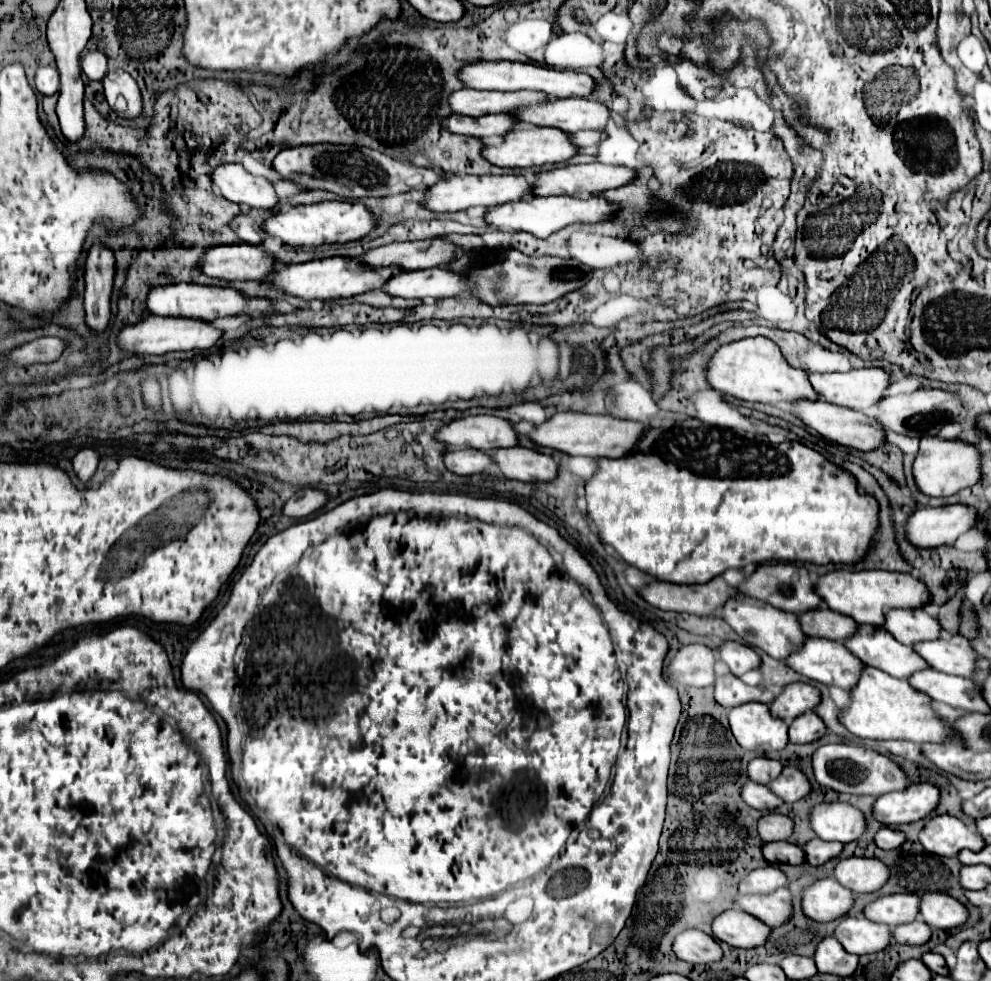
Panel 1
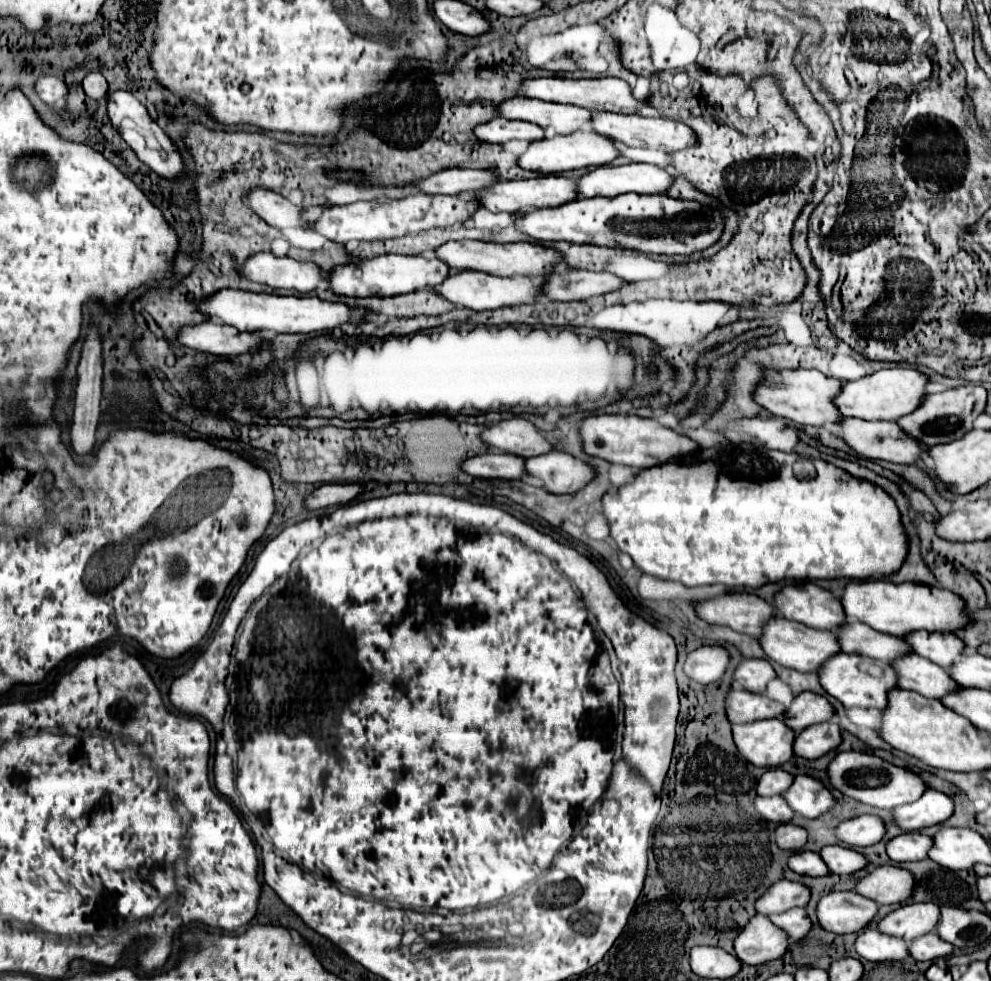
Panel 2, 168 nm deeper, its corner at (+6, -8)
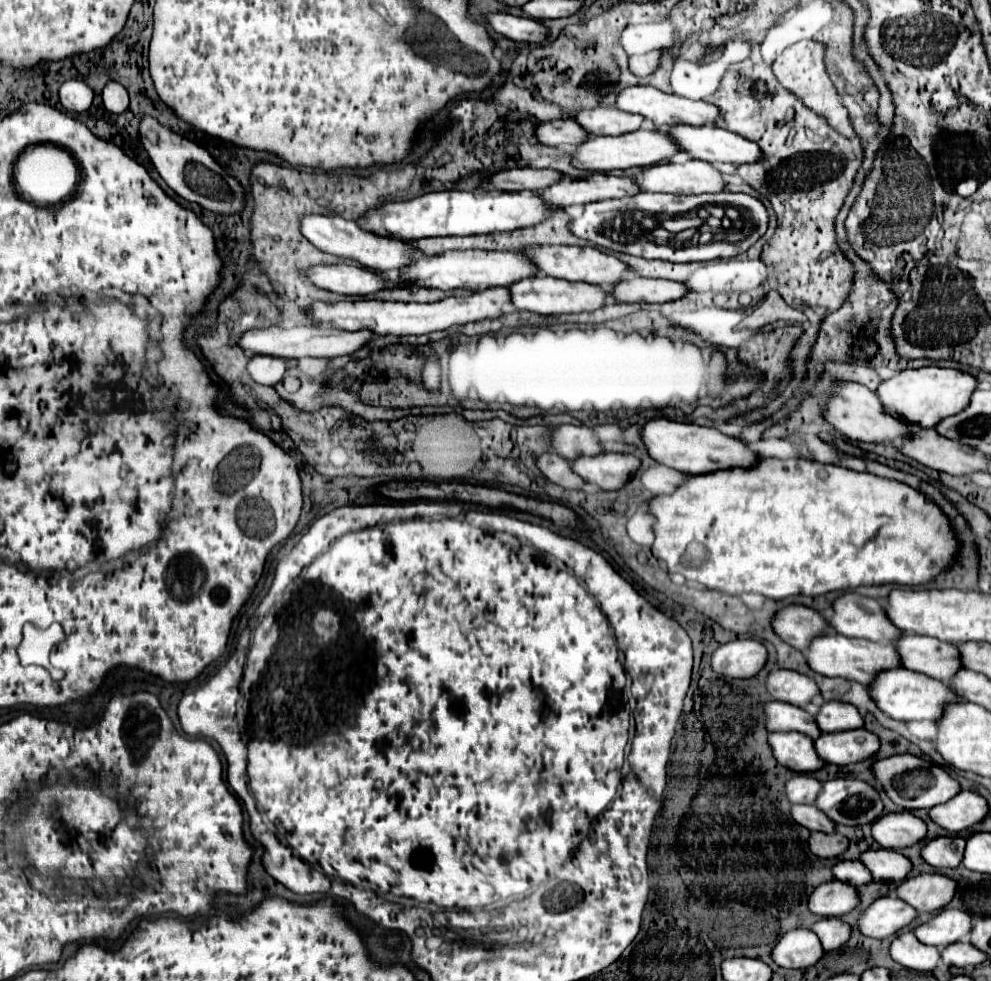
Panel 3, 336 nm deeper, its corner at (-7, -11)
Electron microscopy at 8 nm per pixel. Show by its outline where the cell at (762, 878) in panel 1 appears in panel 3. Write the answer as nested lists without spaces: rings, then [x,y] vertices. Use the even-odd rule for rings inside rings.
[[[833,880],[817,886],[809,894],[809,910],[819,916],[841,916],[859,904],[855,886]]]

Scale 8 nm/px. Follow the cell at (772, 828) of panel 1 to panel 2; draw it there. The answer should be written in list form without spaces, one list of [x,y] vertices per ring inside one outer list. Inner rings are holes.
[[[784,823],[784,825],[778,825],[778,829],[776,829],[776,843],[780,849],[800,851],[806,845],[806,841],[808,841],[806,829],[802,829],[798,825]]]

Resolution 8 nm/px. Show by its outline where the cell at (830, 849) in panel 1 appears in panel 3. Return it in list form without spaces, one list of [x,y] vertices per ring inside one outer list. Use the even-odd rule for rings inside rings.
[[[867,850],[859,856],[859,862],[871,872],[873,880],[897,882],[911,872],[911,862],[895,850]]]

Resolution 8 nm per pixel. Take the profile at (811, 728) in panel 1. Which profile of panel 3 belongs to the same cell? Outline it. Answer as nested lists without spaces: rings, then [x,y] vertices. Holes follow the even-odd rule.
[[[857,728],[847,732],[821,734],[815,740],[815,750],[823,762],[843,766],[871,758],[879,750],[879,740],[875,734]]]

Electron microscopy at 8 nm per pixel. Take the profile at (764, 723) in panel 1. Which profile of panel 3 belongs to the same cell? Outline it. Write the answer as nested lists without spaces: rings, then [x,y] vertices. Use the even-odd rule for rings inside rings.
[[[771,732],[767,744],[775,760],[795,772],[815,772],[823,766],[823,760],[815,754],[813,740],[801,732]]]

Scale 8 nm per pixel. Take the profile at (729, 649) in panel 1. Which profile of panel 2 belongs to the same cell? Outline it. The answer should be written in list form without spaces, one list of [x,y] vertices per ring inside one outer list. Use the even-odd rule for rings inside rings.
[[[744,659],[734,671],[734,681],[752,693],[764,693],[768,681],[776,679],[776,671],[766,659]]]

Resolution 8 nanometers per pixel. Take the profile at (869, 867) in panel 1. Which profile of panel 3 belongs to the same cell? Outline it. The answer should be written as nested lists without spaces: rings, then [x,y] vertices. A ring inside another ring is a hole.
[[[919,874],[897,882],[897,898],[913,906],[917,912],[935,912],[951,902],[955,880],[943,874]]]

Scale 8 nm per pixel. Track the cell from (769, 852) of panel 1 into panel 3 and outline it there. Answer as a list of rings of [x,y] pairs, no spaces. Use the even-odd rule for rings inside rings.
[[[839,860],[835,866],[831,866],[833,878],[847,882],[851,886],[863,886],[867,882],[871,882],[871,874],[867,874],[867,870],[863,870],[861,862],[851,862],[851,860]]]

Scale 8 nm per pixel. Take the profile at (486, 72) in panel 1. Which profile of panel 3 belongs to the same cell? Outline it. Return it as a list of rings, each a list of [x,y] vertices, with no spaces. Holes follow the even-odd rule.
[[[627,86],[627,88],[623,88],[615,96],[615,108],[623,110],[623,112],[631,112],[631,114],[641,114],[643,118],[651,120],[657,130],[661,130],[663,126],[675,126],[675,124],[691,124],[691,126],[713,124],[719,116],[719,110],[713,104],[665,94],[653,86]]]

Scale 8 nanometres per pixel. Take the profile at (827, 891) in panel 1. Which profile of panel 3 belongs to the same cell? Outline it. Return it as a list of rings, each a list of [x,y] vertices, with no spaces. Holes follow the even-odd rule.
[[[883,896],[861,910],[857,928],[867,938],[887,938],[899,928],[907,926],[915,916],[917,912],[911,910],[911,906],[905,902],[899,902],[899,898]]]

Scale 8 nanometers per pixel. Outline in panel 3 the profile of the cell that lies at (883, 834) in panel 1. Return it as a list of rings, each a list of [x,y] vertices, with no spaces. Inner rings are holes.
[[[937,836],[921,848],[921,858],[935,868],[955,868],[961,864],[965,840],[961,836]]]

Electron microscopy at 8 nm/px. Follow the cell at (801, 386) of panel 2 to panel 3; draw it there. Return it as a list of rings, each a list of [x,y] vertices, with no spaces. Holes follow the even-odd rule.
[[[833,382],[831,394],[827,398],[823,418],[843,436],[859,442],[895,442],[909,434],[909,426],[905,422],[899,422],[899,418],[891,418],[889,414],[883,414],[883,406],[875,392],[871,392],[867,386],[857,382]]]

